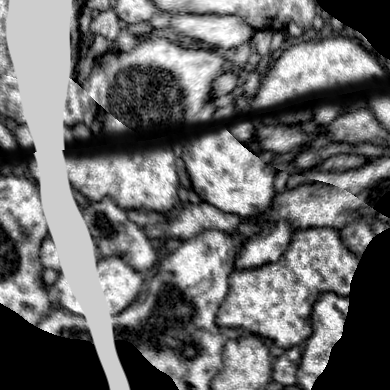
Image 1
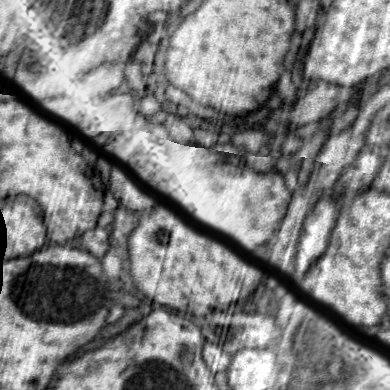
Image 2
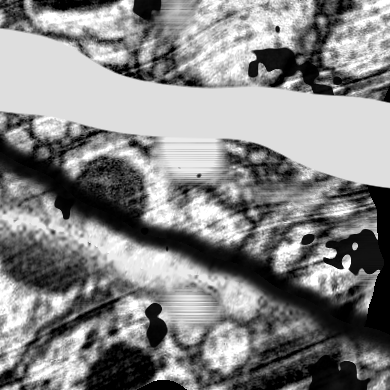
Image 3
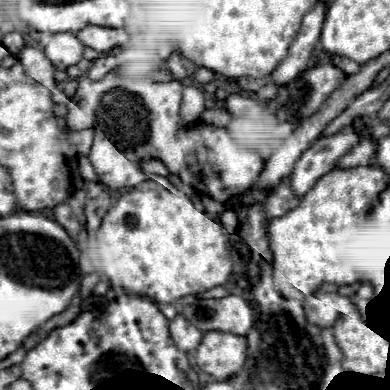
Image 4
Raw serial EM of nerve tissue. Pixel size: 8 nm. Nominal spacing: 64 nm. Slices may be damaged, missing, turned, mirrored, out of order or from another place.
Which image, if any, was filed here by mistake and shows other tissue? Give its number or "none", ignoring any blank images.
none

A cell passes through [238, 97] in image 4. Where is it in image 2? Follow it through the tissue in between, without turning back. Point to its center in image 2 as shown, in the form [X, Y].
[251, 141]

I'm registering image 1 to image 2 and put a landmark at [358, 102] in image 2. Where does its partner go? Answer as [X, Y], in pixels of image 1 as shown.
[381, 156]

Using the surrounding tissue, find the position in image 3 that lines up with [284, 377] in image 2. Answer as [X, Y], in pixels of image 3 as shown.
[256, 354]

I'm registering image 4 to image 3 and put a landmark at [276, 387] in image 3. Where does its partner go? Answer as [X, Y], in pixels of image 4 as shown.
[270, 386]

